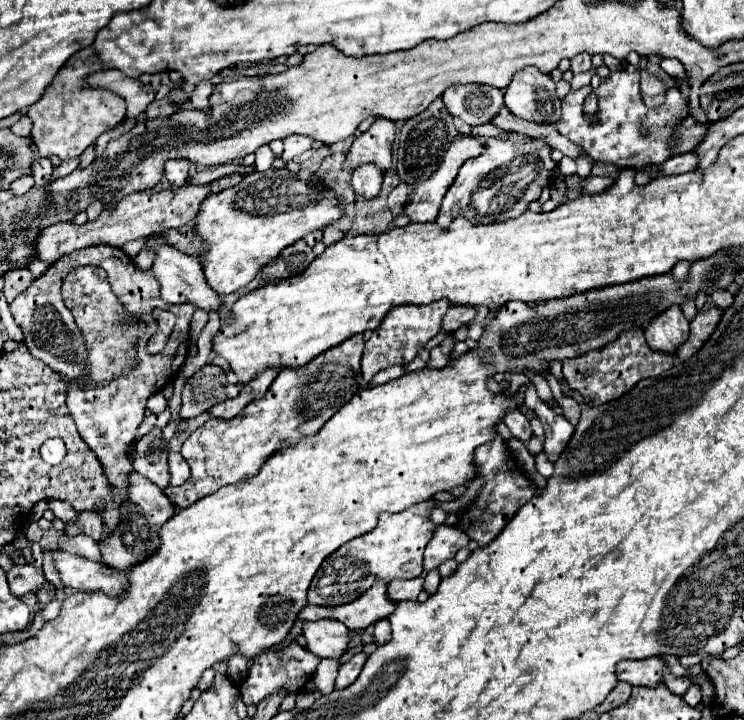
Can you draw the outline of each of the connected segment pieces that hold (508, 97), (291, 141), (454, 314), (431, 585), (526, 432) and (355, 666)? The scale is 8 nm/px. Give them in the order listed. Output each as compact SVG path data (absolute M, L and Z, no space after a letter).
M531 66L519 70L505 88L505 106L511 114L539 124L557 122L561 112L555 82L549 74L541 74Z
M289 136L289 138L285 138L283 140L283 144L285 144L285 150L283 150L283 154L281 154L281 160L283 162L289 162L289 160L293 160L295 156L299 156L299 154L303 154L305 150L309 150L311 148L311 138L307 138L307 136Z
M449 308L443 316L441 330L445 334L453 334L457 328L469 324L475 318L475 308Z
M431 570L431 572L425 576L425 592L427 592L429 596L435 594L437 588L439 588L439 582L441 582L439 572L437 572L437 570Z
M509 412L507 414L507 420L505 420L507 428L511 430L511 434L521 440L521 442L527 442L531 438L531 424L529 420L523 416L523 412Z
M361 652L361 654L355 654L347 664L343 664L339 668L339 674L337 674L337 680L335 680L335 688L341 690L341 688L347 688L353 680L357 680L363 664L365 664L367 656Z

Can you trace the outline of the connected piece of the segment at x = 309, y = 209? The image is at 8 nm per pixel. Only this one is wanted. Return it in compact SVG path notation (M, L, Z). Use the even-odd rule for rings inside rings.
M283 166L279 170L269 168L265 172L245 174L235 188L227 188L215 196L209 196L197 212L197 232L207 244L207 250L201 256L207 284L221 296L245 288L263 266L267 266L281 254L283 248L305 238L309 232L331 226L333 222L343 218L343 214L345 212L339 208L339 196L329 190L323 180L311 170L299 170L297 174L293 174L287 170L287 166Z

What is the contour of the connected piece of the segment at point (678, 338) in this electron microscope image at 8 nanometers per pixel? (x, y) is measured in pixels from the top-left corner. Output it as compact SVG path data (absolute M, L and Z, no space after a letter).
M669 308L645 328L645 338L655 352L675 354L689 338L689 320L683 316L681 308Z

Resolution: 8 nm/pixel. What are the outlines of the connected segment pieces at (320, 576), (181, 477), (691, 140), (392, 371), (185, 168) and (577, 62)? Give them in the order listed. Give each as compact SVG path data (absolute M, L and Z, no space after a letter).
M433 500L415 504L403 512L379 516L379 524L367 536L359 536L337 552L333 552L315 574L309 588L309 604L319 606L341 606L357 600L377 580L391 582L395 578L417 578L423 574L423 550L433 538L435 524L431 522L431 510L437 504Z
M179 452L169 454L169 468L171 468L171 484L173 486L181 486L181 484L187 482L189 464L185 462L185 458Z
M687 116L681 126L677 128L677 136L675 136L675 144L673 144L673 152L675 154L683 154L683 152L691 152L691 148L695 150L705 134L707 134L707 128L709 128L709 122L701 124L697 122L693 116Z
M395 366L395 368L387 368L387 370L379 372L371 382L373 382L373 384L387 384L387 382L391 382L391 380L401 378L403 374L407 374L407 370L405 370L403 366Z
M187 160L167 162L165 178L171 182L171 188L181 188L181 186L185 186L185 184L187 184L187 178L189 178L189 164L187 164Z
M577 54L575 58L571 58L571 72L579 74L579 72L587 72L591 70L591 56L589 54Z

